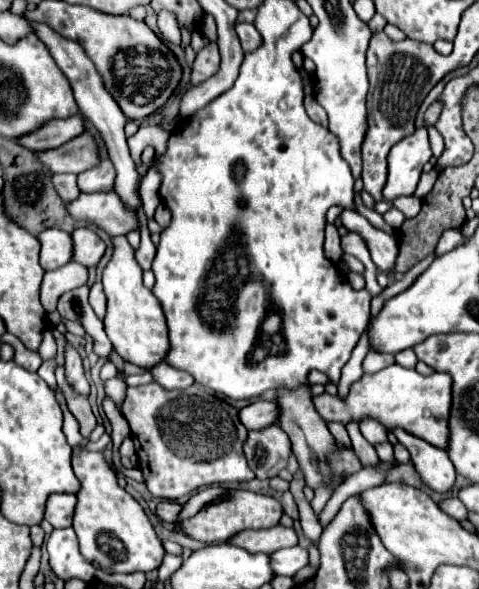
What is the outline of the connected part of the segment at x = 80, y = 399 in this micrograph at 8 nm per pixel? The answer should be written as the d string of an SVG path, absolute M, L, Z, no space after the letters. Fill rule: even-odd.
M57 366L55 368L55 378L59 384L59 390L63 392L65 400L67 400L67 408L71 414L75 414L77 422L79 422L80 433L84 438L88 438L93 428L95 428L97 421L91 410L87 396L77 394L65 380L65 368Z

